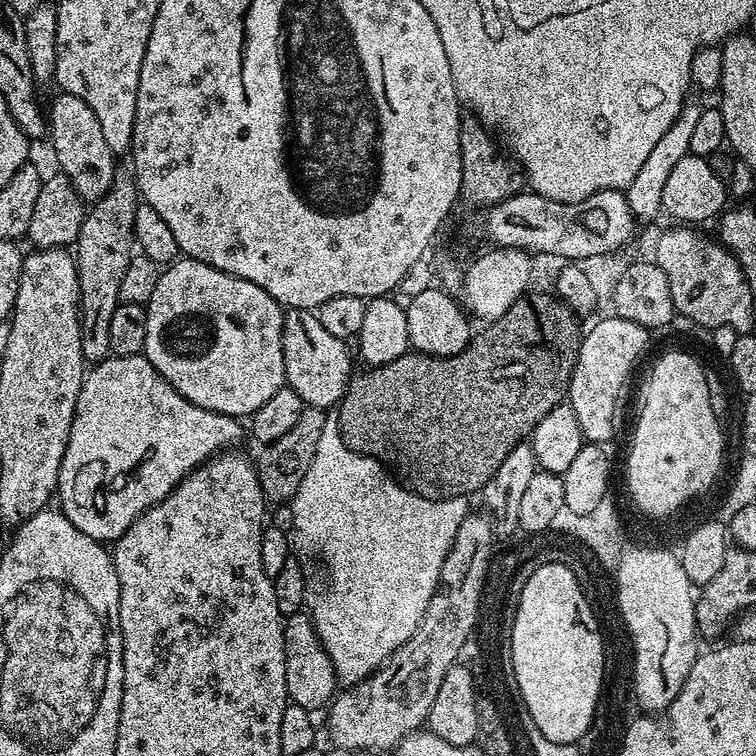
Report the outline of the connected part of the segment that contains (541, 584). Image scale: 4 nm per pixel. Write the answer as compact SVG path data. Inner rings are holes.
M555 565L551 570L535 571L521 592L510 629L516 688L538 730L552 740L580 736L588 716L592 716L592 700L596 700L596 684L600 684L600 636L596 636L596 624L592 624L592 615L588 613L588 599L568 568Z

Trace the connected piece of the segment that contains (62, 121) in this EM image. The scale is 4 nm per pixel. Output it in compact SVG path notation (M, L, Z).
M60 92L52 100L52 109L47 109L46 132L49 137L52 135L52 152L60 163L59 171L72 183L81 200L95 202L102 199L118 175L117 157L110 146L106 146L106 138L102 138L102 126L98 126L94 110L90 110L82 98Z

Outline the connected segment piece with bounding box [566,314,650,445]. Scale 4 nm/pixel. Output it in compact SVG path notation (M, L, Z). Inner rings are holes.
M608 314L605 320L600 320L592 329L585 331L580 338L580 349L574 366L574 374L570 378L570 386L566 403L574 410L578 417L578 426L582 426L585 441L590 444L609 443L608 439L616 432L616 411L620 408L620 395L640 360L640 355L648 348L649 329L638 326L638 322L626 322L626 318L615 314Z

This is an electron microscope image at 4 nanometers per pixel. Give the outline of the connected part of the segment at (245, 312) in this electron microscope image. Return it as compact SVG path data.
M177 258L161 271L158 286L150 294L143 355L182 398L237 418L251 417L258 406L285 387L282 326L285 309L262 286L226 274L206 262Z

